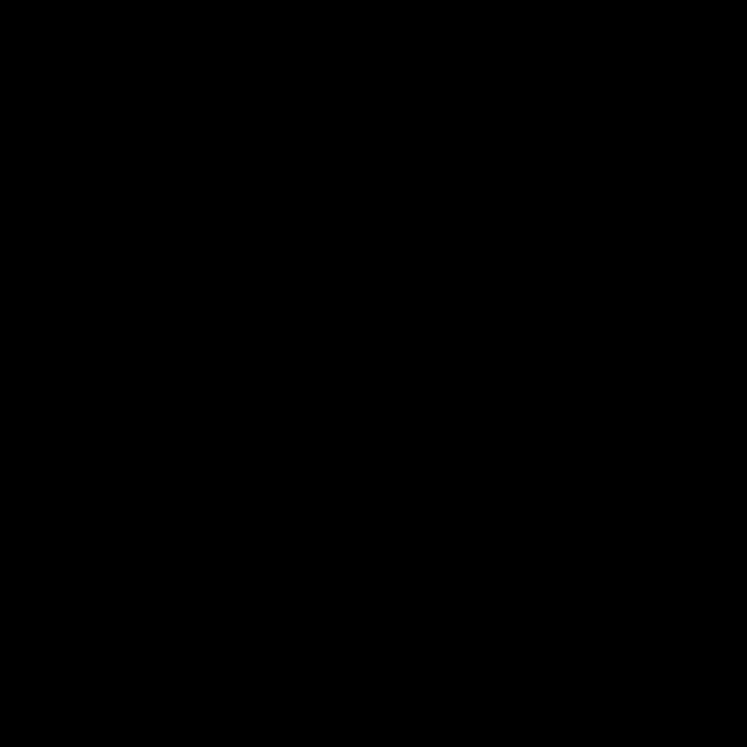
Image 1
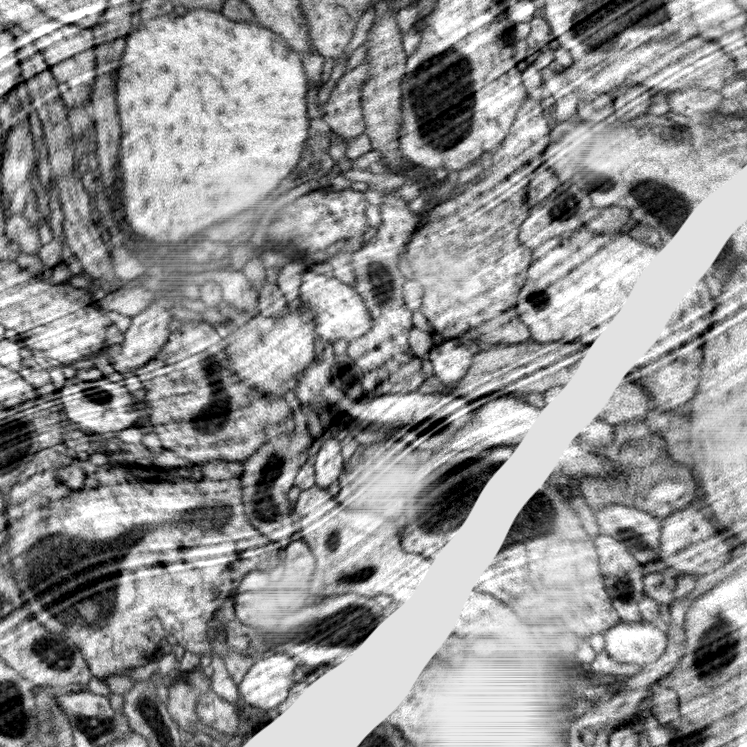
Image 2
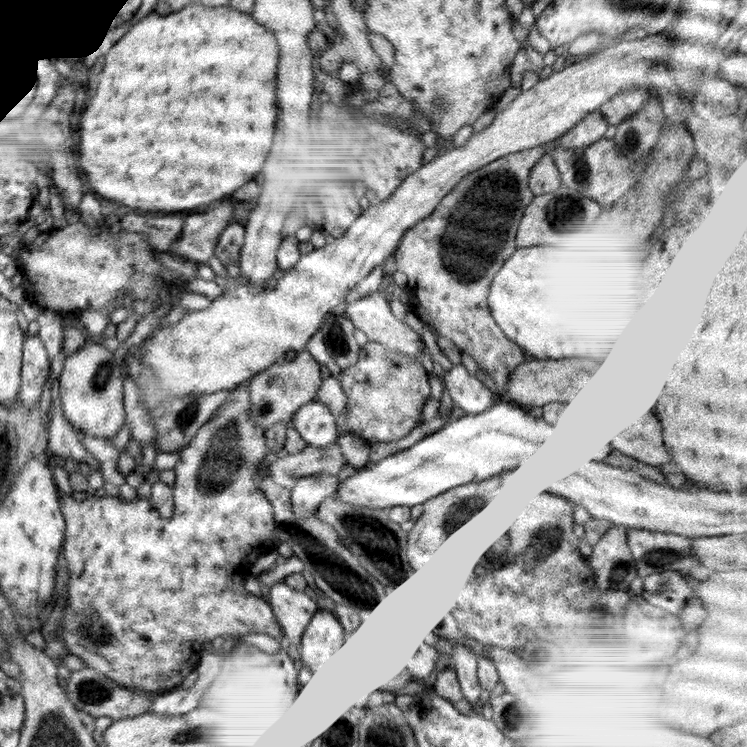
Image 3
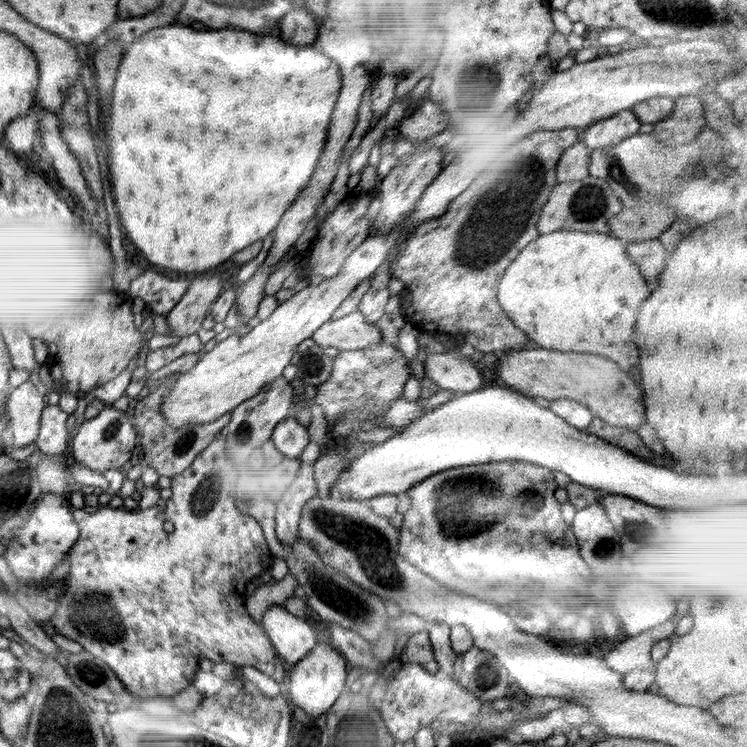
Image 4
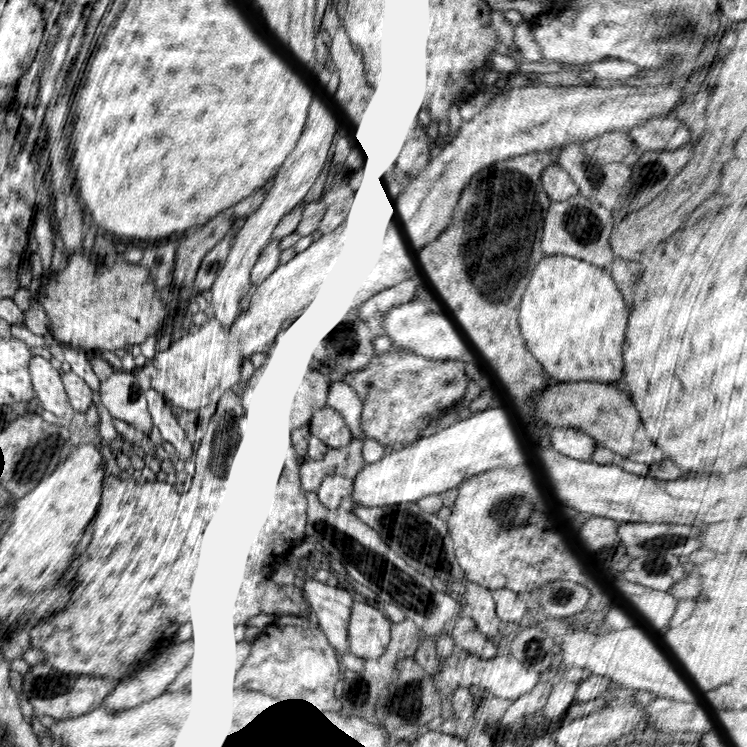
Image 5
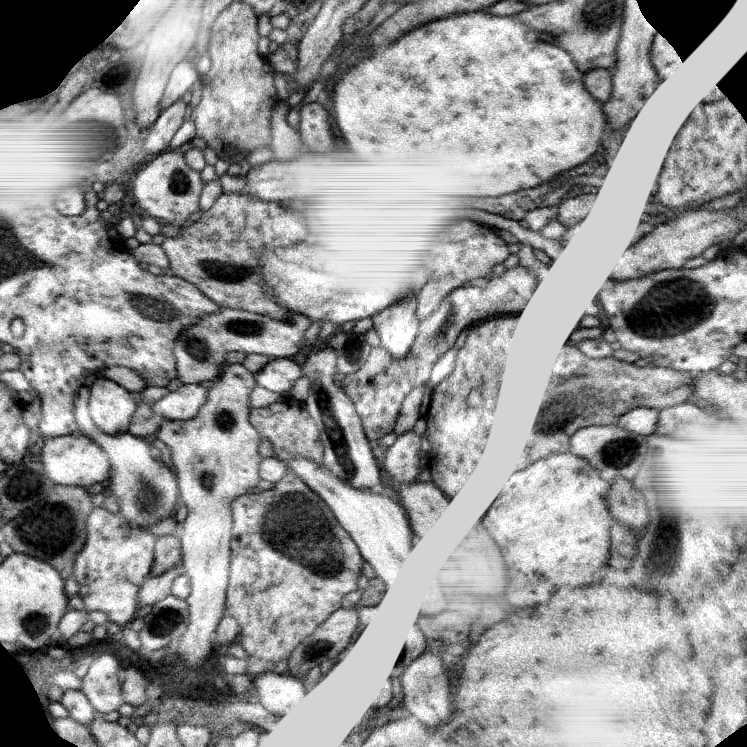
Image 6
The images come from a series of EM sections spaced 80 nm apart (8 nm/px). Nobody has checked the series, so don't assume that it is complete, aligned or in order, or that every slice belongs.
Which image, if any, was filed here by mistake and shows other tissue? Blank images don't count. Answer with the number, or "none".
none

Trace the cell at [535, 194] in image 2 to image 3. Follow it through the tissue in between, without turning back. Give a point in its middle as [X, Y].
[544, 179]

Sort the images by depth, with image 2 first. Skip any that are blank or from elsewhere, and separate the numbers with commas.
2, 6, 4, 3, 5

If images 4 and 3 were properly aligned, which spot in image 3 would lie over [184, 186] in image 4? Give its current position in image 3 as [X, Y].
[161, 148]

